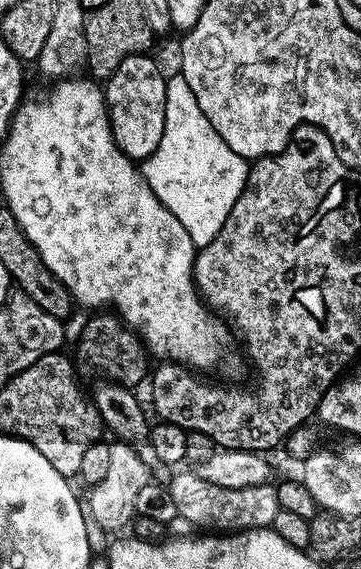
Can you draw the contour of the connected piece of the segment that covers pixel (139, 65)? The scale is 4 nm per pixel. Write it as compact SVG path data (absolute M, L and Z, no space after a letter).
M144 53L125 57L105 83L107 112L111 118L113 137L122 151L136 161L148 159L161 141L165 129L165 93L168 76Z

